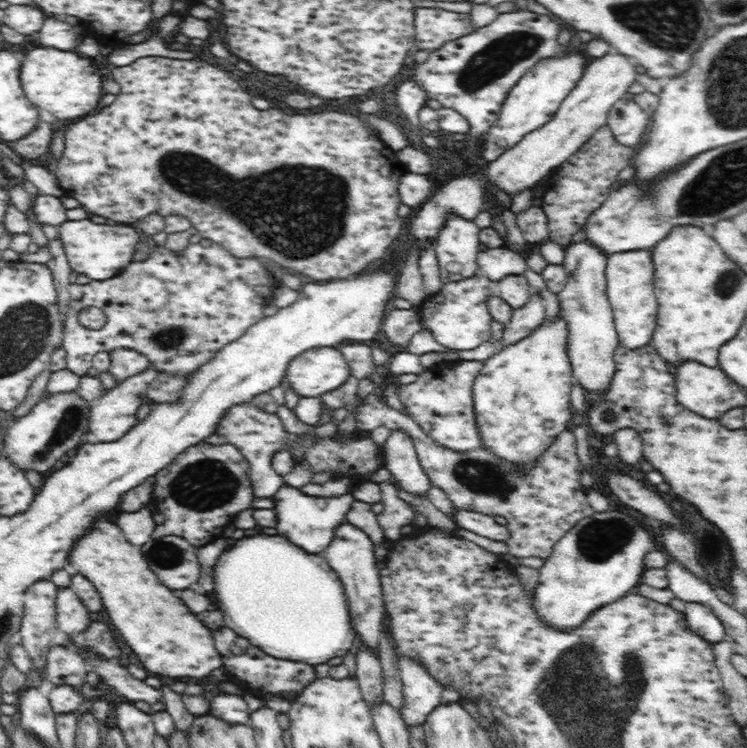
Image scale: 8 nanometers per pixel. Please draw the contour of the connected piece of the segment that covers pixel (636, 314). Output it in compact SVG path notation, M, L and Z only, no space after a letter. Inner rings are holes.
M650 249L609 255L606 266L607 299L614 315L619 342L628 350L640 350L651 342L658 312L654 290L654 264Z

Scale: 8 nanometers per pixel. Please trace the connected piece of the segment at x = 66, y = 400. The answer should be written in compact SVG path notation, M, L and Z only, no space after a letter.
M76 390L47 395L32 407L29 414L17 419L6 432L6 456L22 470L36 470L42 475L60 465L61 456L70 454L84 441L89 427L91 402Z

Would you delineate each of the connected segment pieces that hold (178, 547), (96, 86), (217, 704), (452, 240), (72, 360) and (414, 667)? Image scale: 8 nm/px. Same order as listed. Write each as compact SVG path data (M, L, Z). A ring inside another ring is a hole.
M180 536L151 538L141 546L142 552L158 580L170 590L197 588L201 566L196 548Z
M34 48L22 58L20 82L26 98L38 109L48 110L60 122L72 122L96 110L102 94L102 78L88 58L56 48Z
M224 693L210 700L207 714L229 722L231 725L249 726L251 711L243 697Z
M450 214L445 226L435 240L442 282L460 281L478 273L477 253L479 252L480 226L472 220Z
M202 239L200 243L190 243L179 253L165 246L155 248L148 260L132 262L120 276L112 280L71 284L62 344L67 352L67 368L82 377L92 366L92 358L97 352L109 353L117 348L130 348L147 356L151 366L159 373L192 373L215 357L223 346L238 340L253 324L262 320L262 308L271 302L270 292L274 290L274 280L268 276L268 272L256 257L239 259L220 244ZM90 307L100 309L107 316L102 328L91 329L80 324L79 312Z
M398 654L399 674L403 683L402 708L399 709L407 728L422 725L442 702L442 688L430 671L415 658Z

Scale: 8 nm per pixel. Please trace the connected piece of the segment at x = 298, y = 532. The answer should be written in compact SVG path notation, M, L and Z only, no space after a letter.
M282 485L271 499L277 516L277 534L285 536L292 544L304 548L310 554L321 554L332 542L335 529L347 522L346 513L350 510L353 496L346 494L332 498L312 498L302 494L302 490L298 488Z

